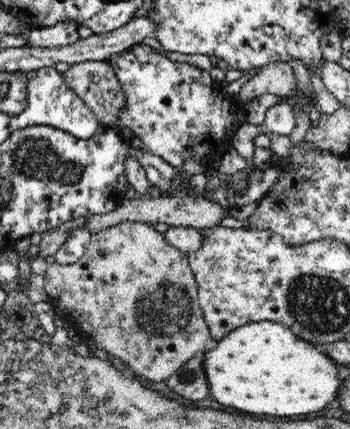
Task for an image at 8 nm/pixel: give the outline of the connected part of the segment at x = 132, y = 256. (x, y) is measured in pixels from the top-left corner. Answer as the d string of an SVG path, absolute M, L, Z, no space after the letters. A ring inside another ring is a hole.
M125 222L91 234L87 251L75 263L67 265L58 263L49 264L46 270L44 288L50 299L52 298L56 302L56 308L68 310L64 314L64 319L67 322L72 322L72 324L78 324L82 332L86 332L86 334L91 336L91 343L113 355L112 360L119 367L124 368L131 376L138 376L140 379L153 383L162 382L171 374L174 374L187 360L194 357L196 353L204 352L206 342L208 342L208 338L211 338L210 329L208 329L208 325L203 317L203 310L198 300L198 285L196 285L195 277L186 256L187 253L174 248L170 243L166 243L164 241L164 235L156 231L151 223Z

